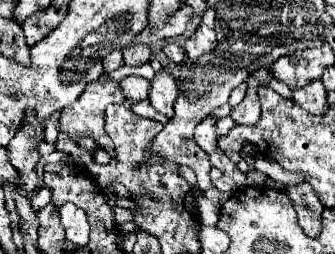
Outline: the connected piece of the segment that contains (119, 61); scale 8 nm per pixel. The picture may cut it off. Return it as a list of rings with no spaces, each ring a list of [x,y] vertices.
[[[112,51],[108,57],[104,57],[102,61],[102,67],[104,71],[114,71],[114,69],[120,69],[124,65],[124,59],[122,59],[122,53],[120,51]]]

